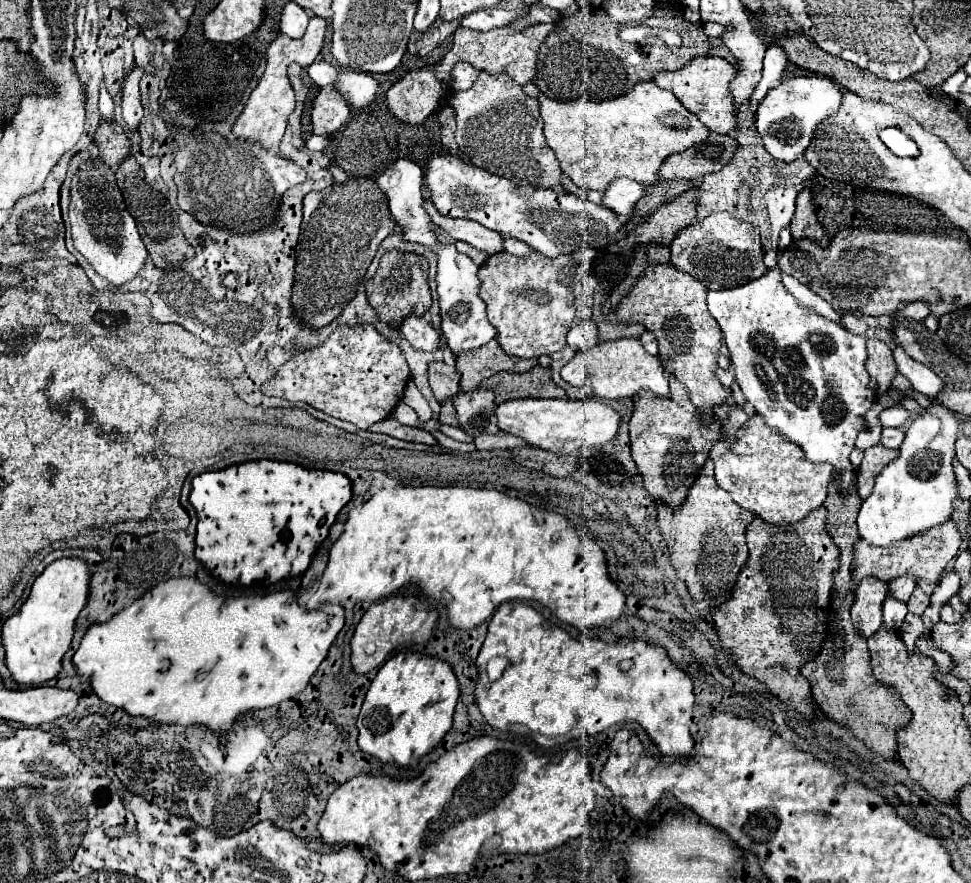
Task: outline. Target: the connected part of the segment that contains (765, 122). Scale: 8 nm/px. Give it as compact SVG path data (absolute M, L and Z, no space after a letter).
M803 75L785 79L779 87L771 89L757 109L755 123L767 153L779 161L795 161L801 157L807 151L819 123L839 111L841 99L847 91L841 87L843 85L839 81L827 75Z

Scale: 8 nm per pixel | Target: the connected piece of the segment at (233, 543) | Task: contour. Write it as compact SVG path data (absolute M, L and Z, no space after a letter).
M253 461L227 467L225 471L201 473L193 479L189 501L193 503L199 523L195 537L195 559L217 579L231 585L251 585L253 581L277 583L303 575L319 545L329 535L337 513L351 499L351 481L343 473L303 469L283 461Z

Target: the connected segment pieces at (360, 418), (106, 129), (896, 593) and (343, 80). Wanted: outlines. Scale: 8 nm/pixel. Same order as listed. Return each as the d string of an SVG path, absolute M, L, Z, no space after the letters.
M361 325L339 327L323 347L293 357L279 369L275 381L263 387L263 391L287 401L303 401L331 417L367 429L393 413L403 399L407 381L409 367L401 349L377 333L373 325Z
M101 121L97 129L95 145L101 151L101 159L105 159L105 163L113 171L117 171L121 161L129 157L129 149L131 149L131 141L125 135L123 127L119 123L105 123L105 121Z
M909 577L893 579L893 583L889 583L889 595L895 597L895 599L899 599L899 601L907 601L911 597L913 589L915 589L915 583Z
M348 70L337 75L335 89L349 105L364 108L371 104L376 97L378 82L368 73Z

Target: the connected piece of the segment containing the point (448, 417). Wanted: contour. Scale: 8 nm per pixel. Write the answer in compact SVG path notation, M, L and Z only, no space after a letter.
M451 399L443 401L441 413L439 413L439 421L445 423L445 425L453 425L453 427L459 425L459 423L457 423L457 415L455 415L455 407L453 407L453 401L451 401Z

